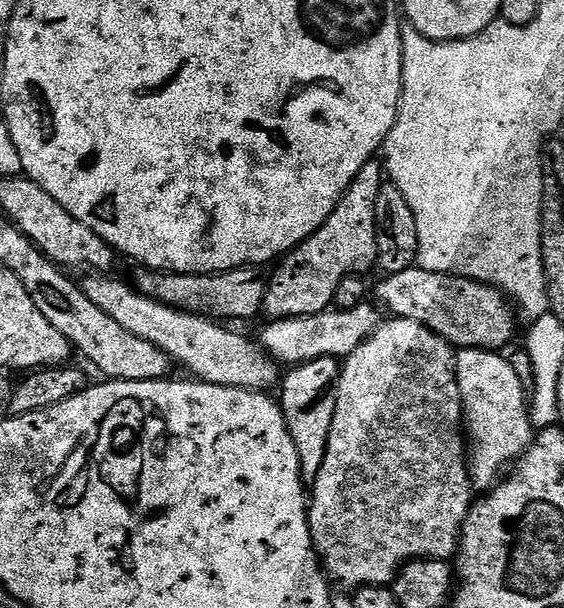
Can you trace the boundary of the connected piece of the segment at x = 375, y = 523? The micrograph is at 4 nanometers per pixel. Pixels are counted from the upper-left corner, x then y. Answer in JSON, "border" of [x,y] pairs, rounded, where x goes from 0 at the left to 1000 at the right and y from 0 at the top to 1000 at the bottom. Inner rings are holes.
{"border":[[[691,521],[677,528],[656,556],[644,559],[629,579],[622,579],[605,595],[605,617],[598,627],[598,669],[594,691],[587,697],[587,717],[580,752],[566,783],[551,796],[551,817],[546,821],[548,873],[555,883],[555,903],[582,949],[592,959],[606,957],[612,964],[690,964],[704,949],[713,931],[734,918],[778,918],[796,921],[810,910],[817,888],[817,865],[832,845],[832,836],[842,824],[839,793],[832,786],[828,758],[828,720],[821,712],[821,676],[817,646],[810,623],[810,584],[805,571],[785,559],[764,539],[736,526]]]}

